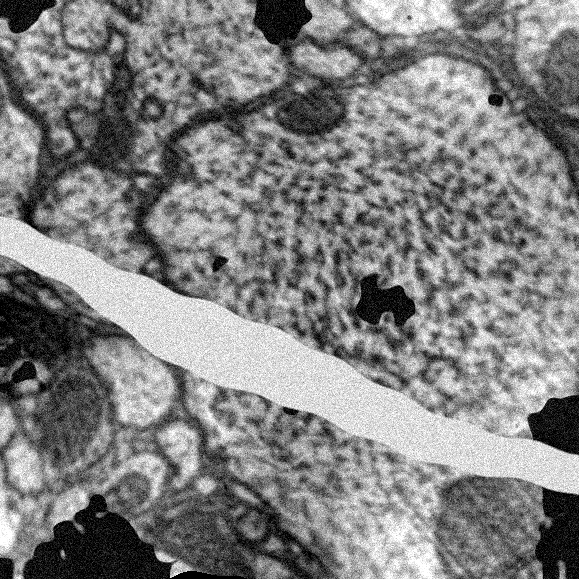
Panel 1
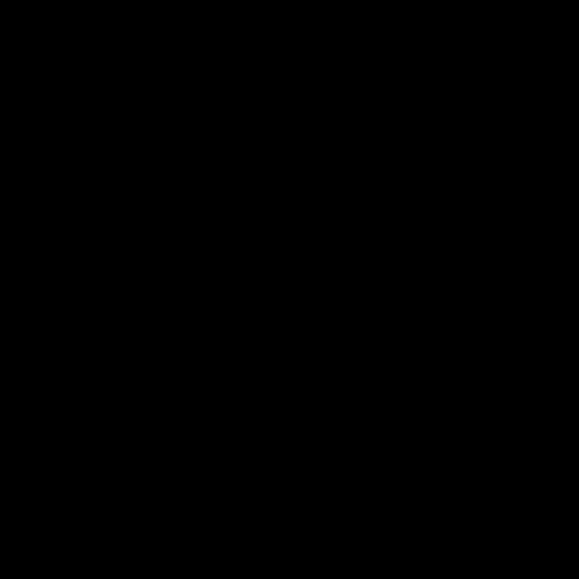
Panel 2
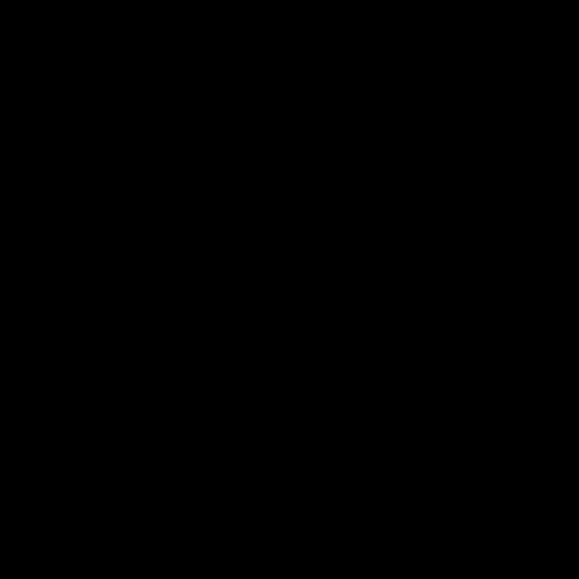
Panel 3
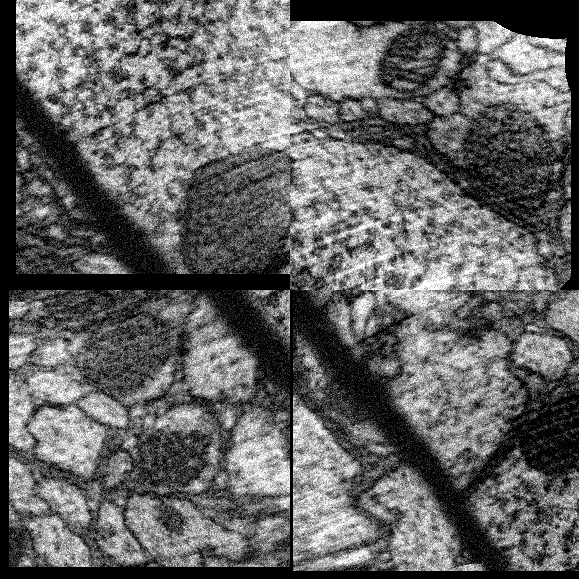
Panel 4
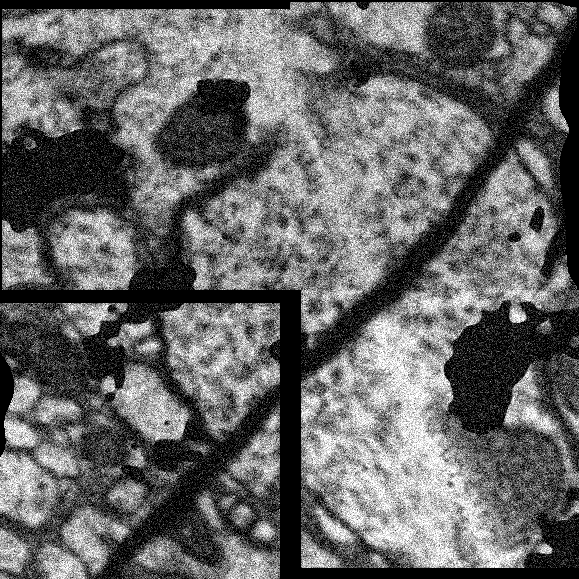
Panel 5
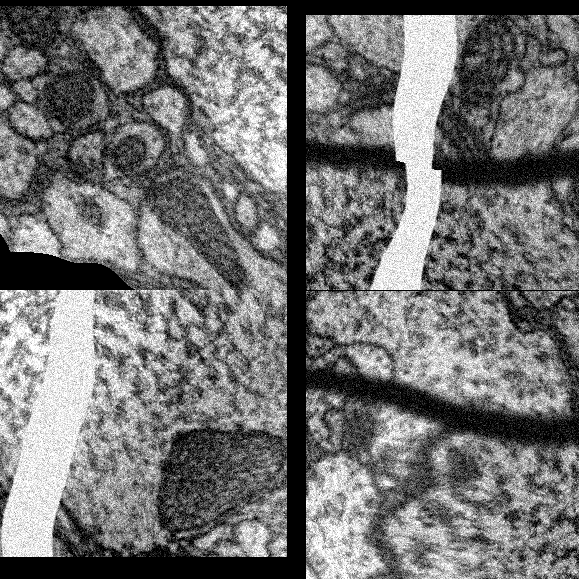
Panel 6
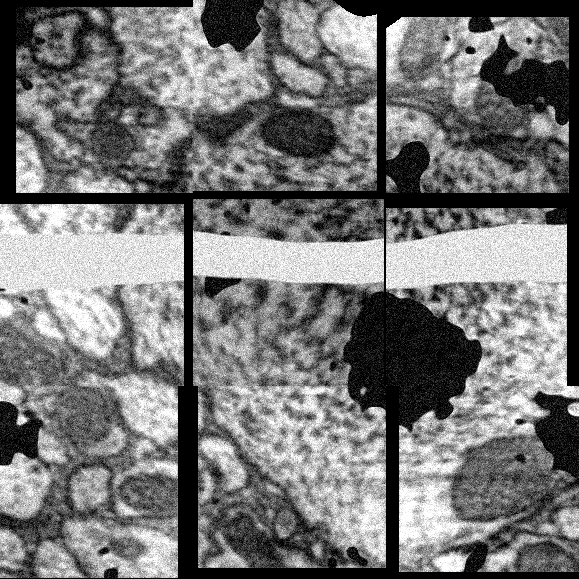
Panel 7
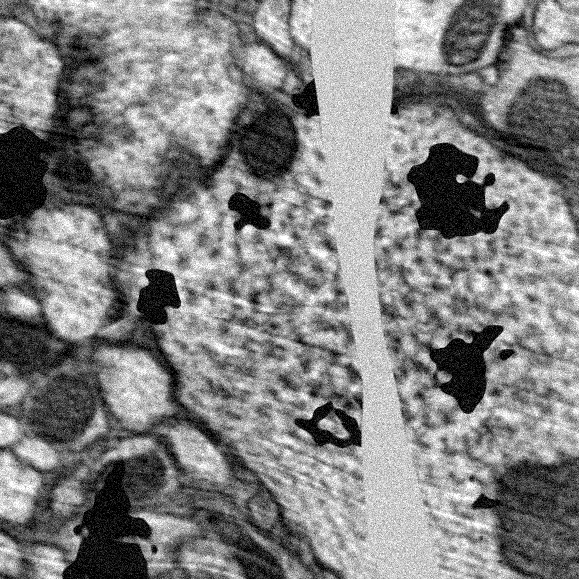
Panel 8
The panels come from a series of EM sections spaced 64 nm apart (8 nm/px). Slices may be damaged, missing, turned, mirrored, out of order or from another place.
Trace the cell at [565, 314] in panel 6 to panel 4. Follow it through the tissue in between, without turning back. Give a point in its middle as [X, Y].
[568, 313]

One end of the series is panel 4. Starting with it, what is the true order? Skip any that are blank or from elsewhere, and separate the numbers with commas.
4, 8, 7, 1, 6, 5

